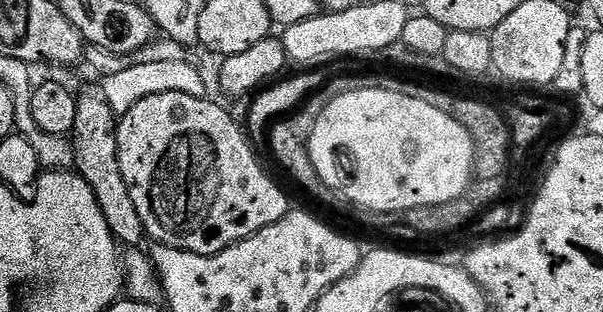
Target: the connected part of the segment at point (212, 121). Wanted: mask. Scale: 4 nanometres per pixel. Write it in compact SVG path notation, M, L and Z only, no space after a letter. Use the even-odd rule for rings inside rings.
M165 92L157 96L145 96L141 104L133 104L131 111L122 115L117 122L117 148L119 149L121 176L129 188L129 196L133 196L133 204L137 207L137 216L141 216L141 224L146 237L150 241L152 238L152 243L160 246L169 246L173 250L188 250L194 254L219 254L233 243L261 232L261 228L269 228L269 224L277 224L277 220L281 220L289 213L286 192L259 167L259 162L255 159L254 152L251 151L250 144L252 143L241 129L240 123L238 126L231 119L229 111L222 110L217 103L211 101L210 97L185 96L185 92Z

